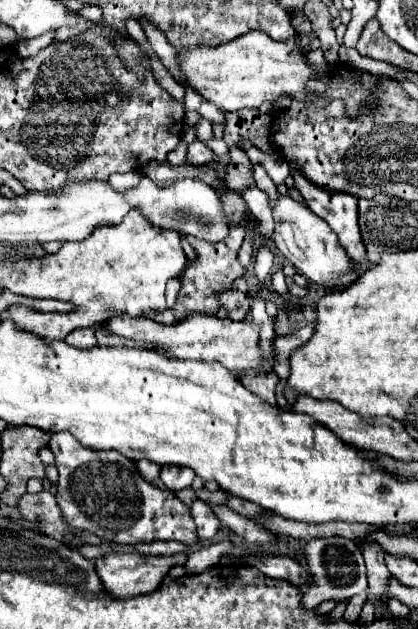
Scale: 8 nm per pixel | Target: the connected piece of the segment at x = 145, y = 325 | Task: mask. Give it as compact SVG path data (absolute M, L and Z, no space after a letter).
M190 314L182 318L176 326L164 326L158 324L150 318L130 318L130 316L116 316L106 322L108 332L132 338L132 340L150 340L164 344L164 354L180 360L200 360L200 362L220 362L234 374L256 368L256 370L272 370L276 362L276 350L272 348L270 356L262 356L260 352L260 326L250 324L246 320L234 322L230 318L220 320L216 316L206 316L206 314Z

